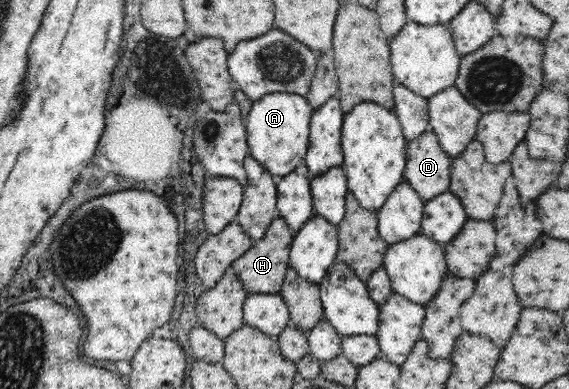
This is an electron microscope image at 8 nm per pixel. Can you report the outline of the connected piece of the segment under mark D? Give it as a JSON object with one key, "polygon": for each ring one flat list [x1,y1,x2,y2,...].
{"polygon":[[430,130,407,144,405,182,424,201,435,199,440,193,450,192,451,156,444,152,437,136]]}

